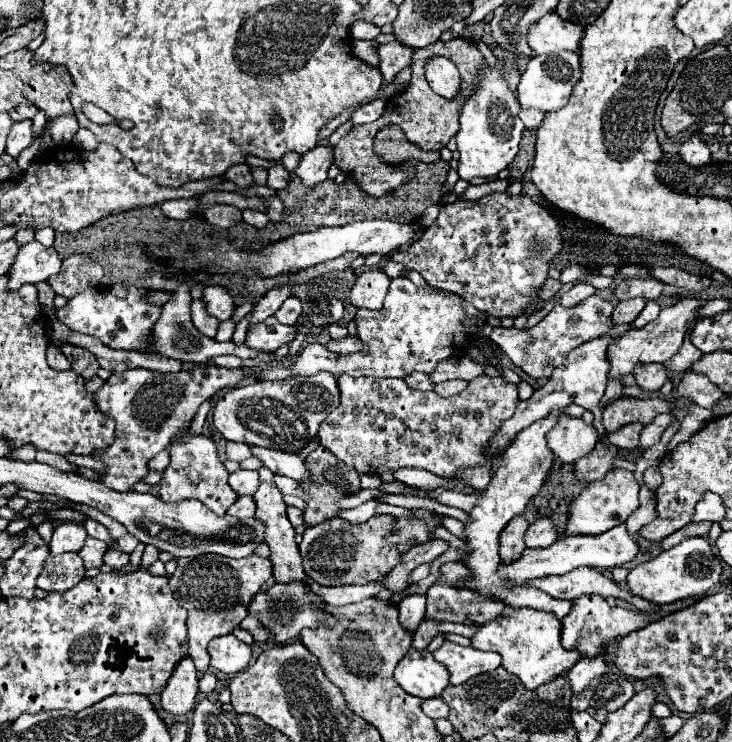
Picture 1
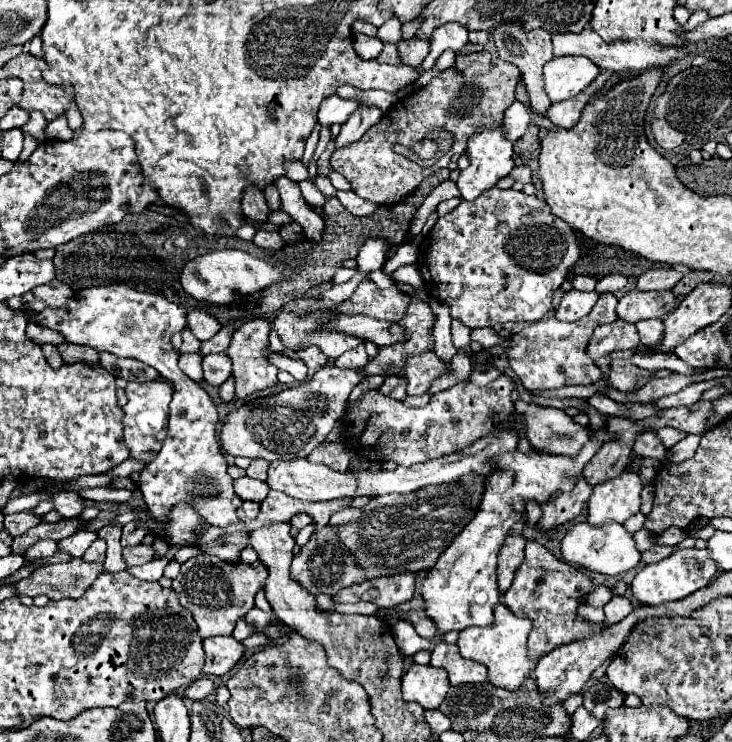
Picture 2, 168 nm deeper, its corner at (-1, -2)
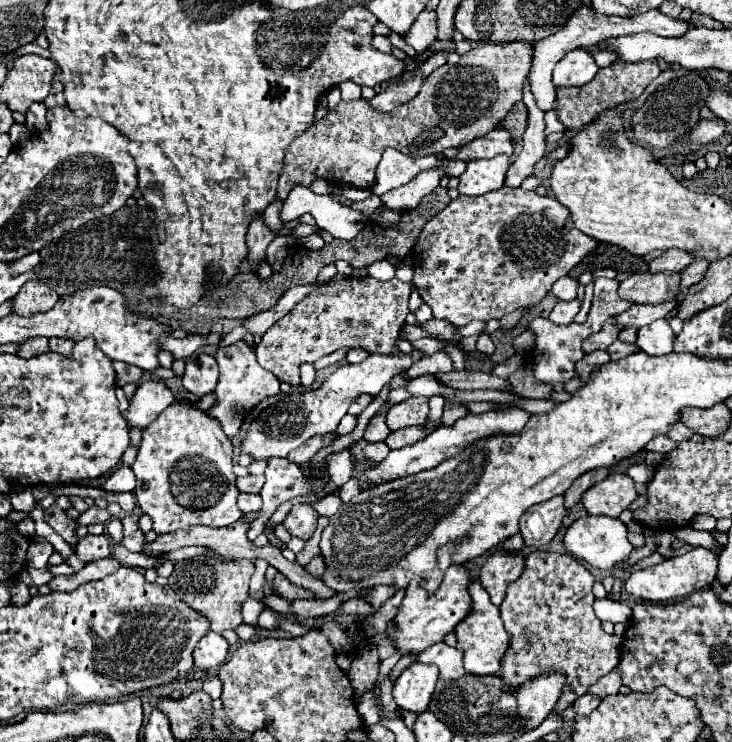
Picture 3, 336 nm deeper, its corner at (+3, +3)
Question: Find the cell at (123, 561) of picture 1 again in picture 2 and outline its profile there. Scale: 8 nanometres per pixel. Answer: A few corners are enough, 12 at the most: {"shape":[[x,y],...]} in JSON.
{"shape":[[152,546],[124,548],[124,560],[128,566],[142,566],[156,558]]}

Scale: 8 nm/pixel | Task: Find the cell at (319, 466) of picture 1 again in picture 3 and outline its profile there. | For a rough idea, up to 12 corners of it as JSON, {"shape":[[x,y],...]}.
{"shape":[[338,433],[308,439],[288,459],[306,465],[318,451],[330,447]]}

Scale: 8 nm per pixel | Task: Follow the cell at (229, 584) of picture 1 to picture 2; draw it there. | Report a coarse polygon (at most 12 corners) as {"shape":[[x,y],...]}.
{"shape":[[200,554],[172,588],[202,638],[230,636],[266,584],[260,562]]}

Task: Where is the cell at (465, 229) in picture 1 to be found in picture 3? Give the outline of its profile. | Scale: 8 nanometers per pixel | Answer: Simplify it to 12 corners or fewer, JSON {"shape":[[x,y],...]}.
{"shape":[[458,197],[422,229],[434,317],[538,305],[598,241],[552,197]]}

